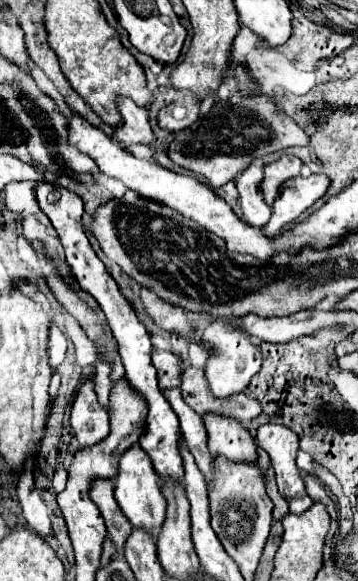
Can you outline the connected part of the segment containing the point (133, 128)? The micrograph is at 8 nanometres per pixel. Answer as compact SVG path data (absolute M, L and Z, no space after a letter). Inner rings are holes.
M129 97L117 99L117 107L123 117L123 123L115 127L115 135L117 135L117 141L123 149L127 149L131 143L149 145L155 141L153 129L149 125L147 109L137 107L135 101L131 101Z

